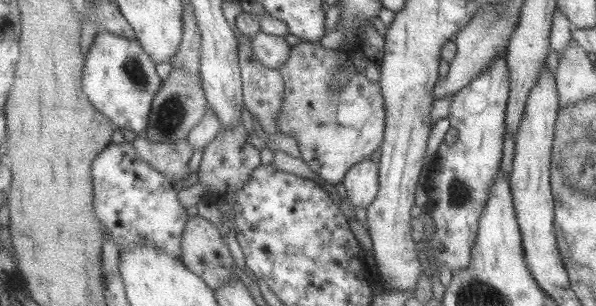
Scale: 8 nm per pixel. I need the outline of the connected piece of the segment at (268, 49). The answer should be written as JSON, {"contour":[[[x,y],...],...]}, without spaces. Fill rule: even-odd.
{"contour":[[[260,31],[253,37],[254,52],[260,62],[270,70],[280,71],[290,60],[293,45],[280,35]]]}

